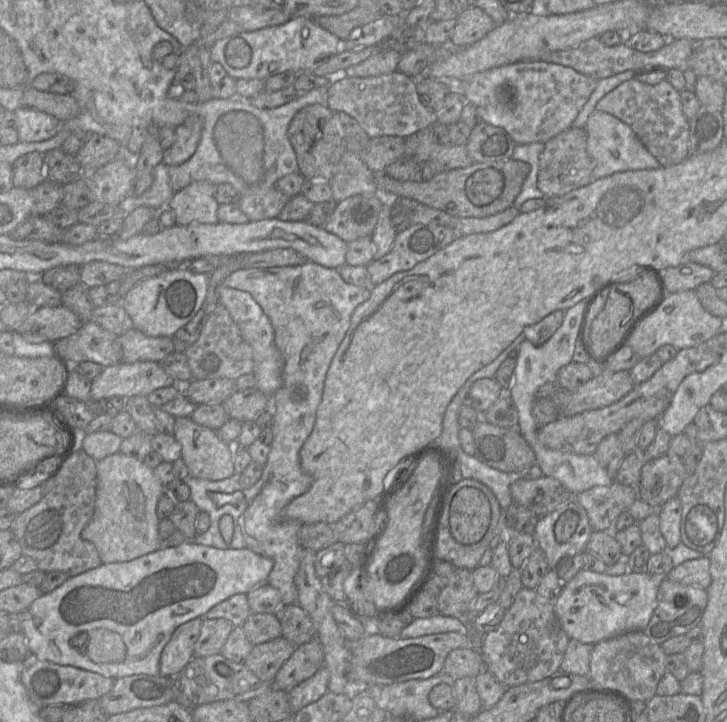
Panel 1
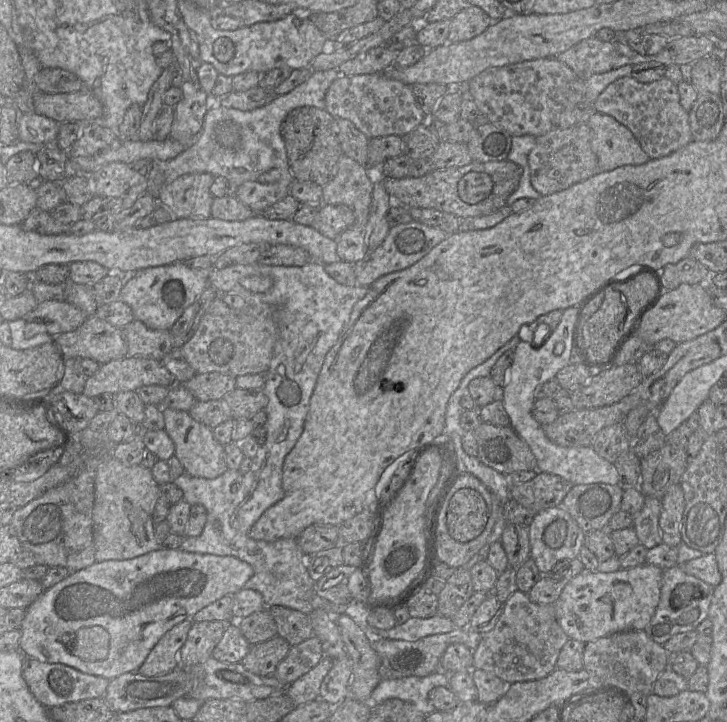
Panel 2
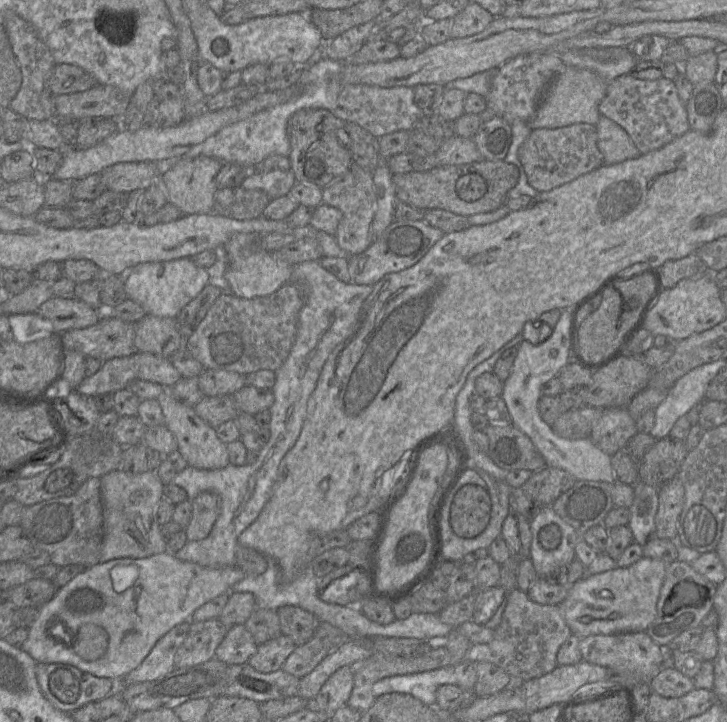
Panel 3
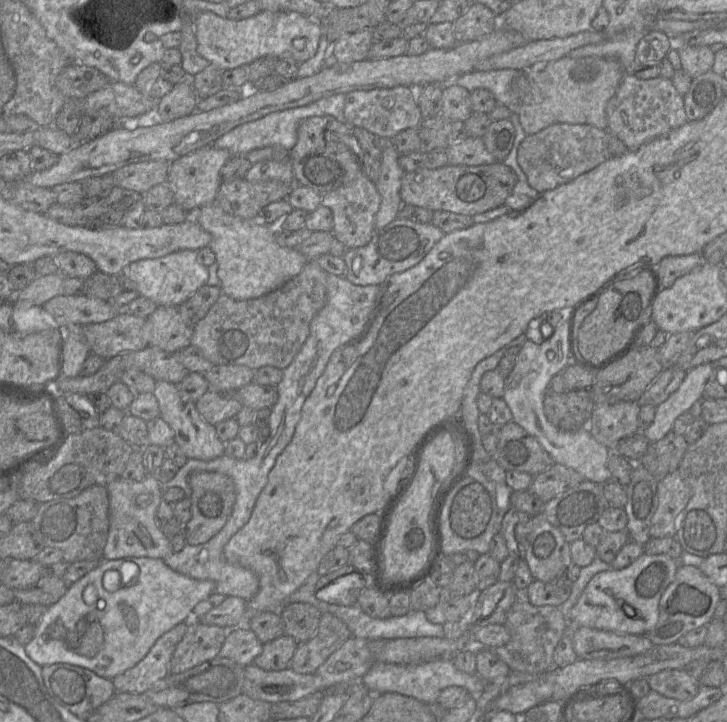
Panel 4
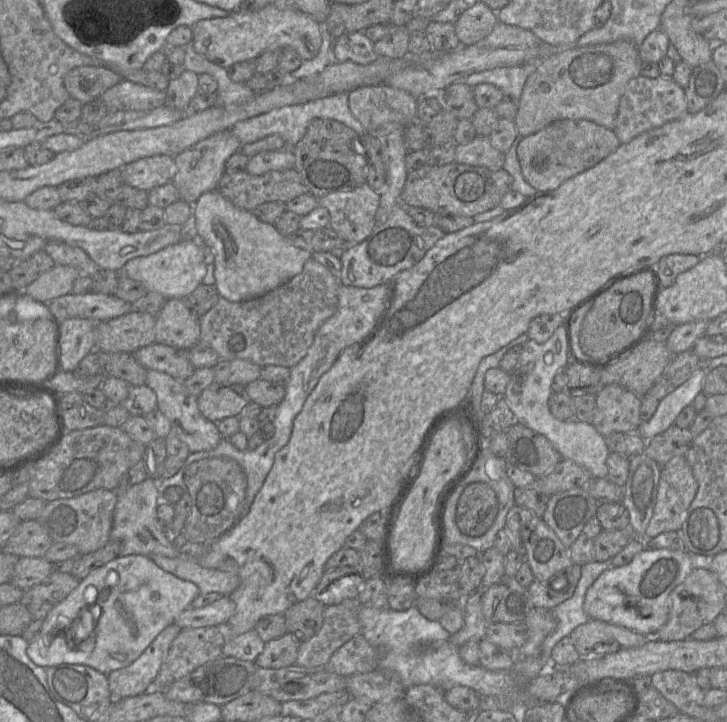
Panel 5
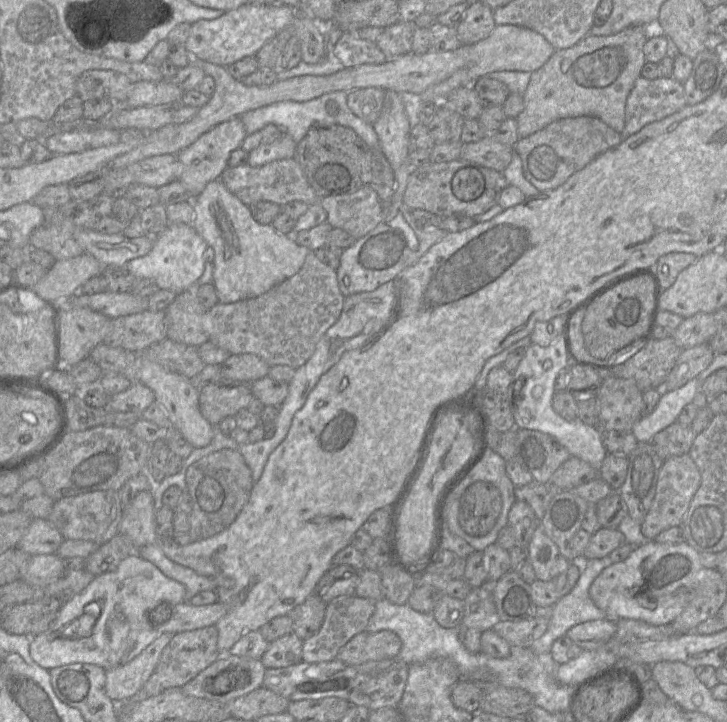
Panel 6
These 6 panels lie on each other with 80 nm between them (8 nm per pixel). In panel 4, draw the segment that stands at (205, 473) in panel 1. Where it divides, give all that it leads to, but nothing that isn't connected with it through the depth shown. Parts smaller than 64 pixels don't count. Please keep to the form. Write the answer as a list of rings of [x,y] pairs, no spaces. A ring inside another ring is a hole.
[[[156,380],[153,394],[158,401],[160,417],[171,427],[174,432],[174,441],[188,459],[210,461],[225,454],[225,443],[218,437],[216,427],[201,417],[195,403],[185,401],[180,396],[177,385]]]

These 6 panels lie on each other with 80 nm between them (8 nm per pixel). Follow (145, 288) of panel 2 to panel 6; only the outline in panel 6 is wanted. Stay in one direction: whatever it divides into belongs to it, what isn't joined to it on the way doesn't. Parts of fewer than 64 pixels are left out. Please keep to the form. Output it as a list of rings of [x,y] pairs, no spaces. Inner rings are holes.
[[[170,223],[155,237],[154,245],[147,255],[132,259],[125,266],[137,279],[149,279],[161,290],[180,294],[197,285],[197,280],[204,272],[203,254],[206,248],[206,242],[191,224]]]

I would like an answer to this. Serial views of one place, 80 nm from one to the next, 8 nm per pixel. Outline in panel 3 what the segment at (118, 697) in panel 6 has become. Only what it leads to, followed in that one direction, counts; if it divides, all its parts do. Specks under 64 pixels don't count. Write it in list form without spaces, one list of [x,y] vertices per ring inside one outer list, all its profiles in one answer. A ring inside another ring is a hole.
[[[186,620],[178,624],[161,637],[142,663],[128,673],[123,681],[125,683],[152,681],[175,669],[174,656],[186,639],[191,622]]]

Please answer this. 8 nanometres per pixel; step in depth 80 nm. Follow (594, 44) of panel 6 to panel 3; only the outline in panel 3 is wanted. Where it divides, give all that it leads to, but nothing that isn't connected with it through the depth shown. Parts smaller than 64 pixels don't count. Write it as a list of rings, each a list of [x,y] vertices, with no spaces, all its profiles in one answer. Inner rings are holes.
[[[566,67],[549,85],[534,117],[527,122],[531,130],[560,128],[577,123],[596,125],[601,116],[599,104],[606,95],[608,84],[595,72]]]

